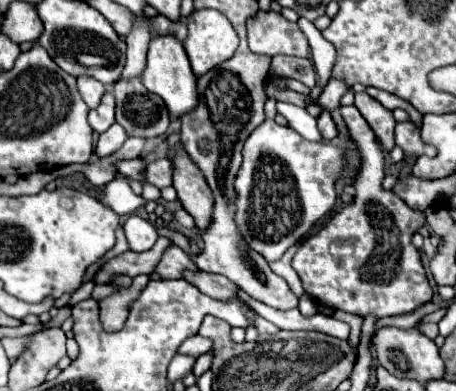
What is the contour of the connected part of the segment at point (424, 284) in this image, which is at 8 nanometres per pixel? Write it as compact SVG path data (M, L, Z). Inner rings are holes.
M350 105L340 107L340 113L362 153L362 169L354 183L356 201L340 209L326 227L310 235L298 247L292 267L300 275L304 291L334 309L358 315L374 313L378 317L412 313L434 297L434 289L422 267L420 251L412 245L412 235L426 223L426 217L404 205L404 201L392 191L382 189L382 149L360 111Z

